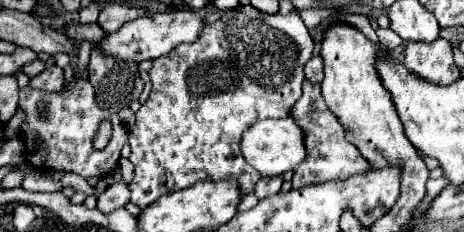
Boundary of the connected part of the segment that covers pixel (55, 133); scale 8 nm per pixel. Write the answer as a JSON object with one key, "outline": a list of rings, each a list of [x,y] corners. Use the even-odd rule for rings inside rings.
{"outline":[[[76,77],[68,85],[68,89],[60,93],[44,93],[44,91],[34,91],[32,87],[24,87],[20,89],[20,107],[26,111],[22,133],[26,143],[26,159],[32,165],[36,167],[44,165],[48,169],[60,169],[60,171],[74,171],[84,179],[102,177],[118,165],[120,151],[128,141],[128,131],[120,123],[116,113],[108,113],[96,105],[92,85],[86,79]],[[42,103],[46,105],[46,117],[38,109],[38,105]],[[102,121],[112,123],[112,137],[104,149],[94,149],[92,141]]]}

